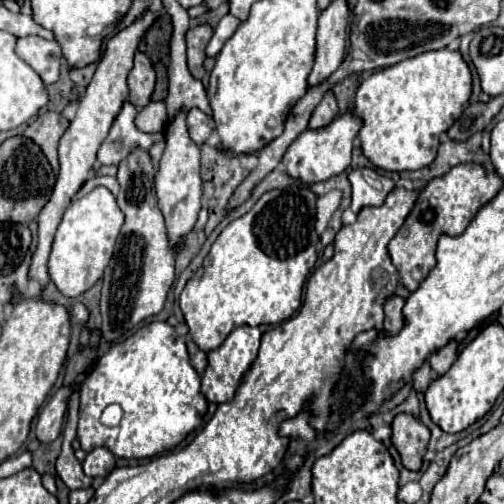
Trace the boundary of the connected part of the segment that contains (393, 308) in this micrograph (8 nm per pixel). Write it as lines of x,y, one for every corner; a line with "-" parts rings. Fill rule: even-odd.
393,296
385,302
385,334
387,336
397,334
405,326
403,306
405,306
405,300
401,296

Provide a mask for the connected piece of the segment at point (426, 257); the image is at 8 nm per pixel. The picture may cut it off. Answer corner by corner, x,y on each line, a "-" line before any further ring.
459,164
451,168
443,178
433,178
425,190
419,194
415,208
407,216
401,230
389,242
389,256
399,270
401,282
409,292
415,292
419,284
429,276
435,268
435,246
441,234
459,236
465,232
469,222
475,218
481,206
491,202
499,190
503,188
503,180
495,172
487,172
481,164

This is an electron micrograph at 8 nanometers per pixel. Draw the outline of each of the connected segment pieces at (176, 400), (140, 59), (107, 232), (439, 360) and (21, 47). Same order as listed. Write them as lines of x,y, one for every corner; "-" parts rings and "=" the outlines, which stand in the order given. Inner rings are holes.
149,322
127,340
113,344
111,350
97,360
97,368
81,386
77,438
85,452
91,452
97,446
105,446
117,458
153,458
181,444
201,424
205,412
207,398
201,394
201,376
191,366
185,336
179,336
169,322
-
109,404
119,404
123,408
123,420
115,428
107,428
99,420
101,412
=
143,52
135,54
135,66
129,72
129,102
133,102
133,106
137,106
139,110
145,108
151,102
151,94
155,90
155,70
149,62
149,58
=
103,186
71,202
55,232
53,250
49,256
49,276
63,296
77,298
79,294
95,286
95,282
103,276
109,258
113,256
121,224
123,224
123,212
119,210
115,196
=
449,340
443,348
435,350
429,356
429,364
441,376
441,374
445,374
451,368
451,364
455,362
455,358
457,358
457,340
=
39,36
19,38
15,52
41,76
41,80
47,86
59,80
63,54
61,54
61,46
55,40
49,42

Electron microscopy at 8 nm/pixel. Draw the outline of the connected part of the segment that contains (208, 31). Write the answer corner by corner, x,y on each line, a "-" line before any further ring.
197,24
185,32
185,42
187,42
187,64
191,76
201,80
205,76
205,46
213,36
213,28
209,24

